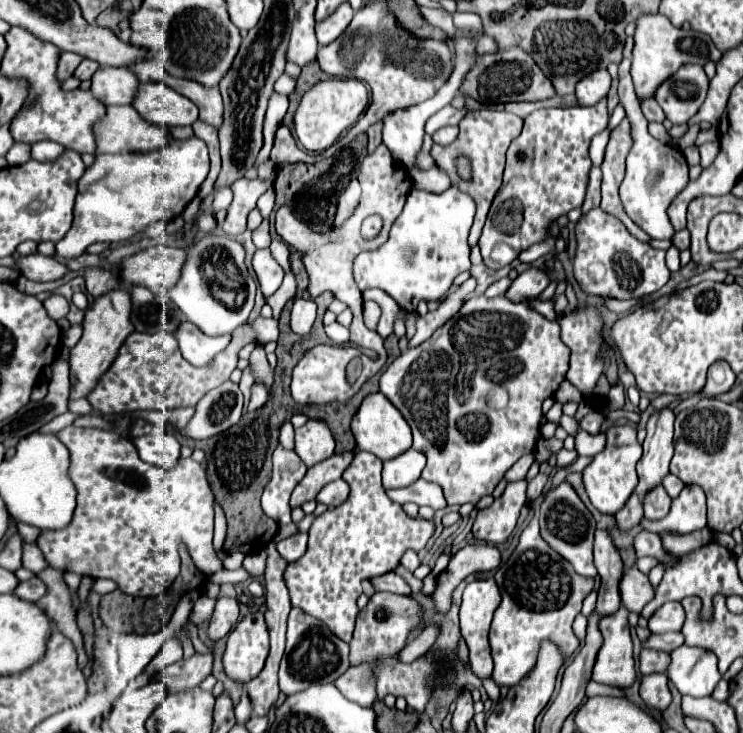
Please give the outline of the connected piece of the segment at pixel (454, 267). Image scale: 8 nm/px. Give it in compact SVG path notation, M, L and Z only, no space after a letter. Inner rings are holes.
M455 187L439 195L411 189L403 213L391 227L387 245L381 245L371 253L361 253L355 259L355 281L359 289L379 287L405 311L415 311L421 299L439 301L453 285L453 279L471 267L467 237L473 225L473 215L475 201Z

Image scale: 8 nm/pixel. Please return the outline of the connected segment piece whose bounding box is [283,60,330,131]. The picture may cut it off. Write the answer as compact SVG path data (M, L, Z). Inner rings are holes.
M313 61L307 67L303 67L297 80L294 92L290 95L290 107L284 116L283 124L287 125L292 131L294 128L294 113L306 91L308 91L317 81L329 79L329 75L323 73L317 61Z

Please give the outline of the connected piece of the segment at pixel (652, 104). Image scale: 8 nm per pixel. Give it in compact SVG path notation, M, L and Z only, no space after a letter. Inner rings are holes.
M643 99L643 101L641 101L641 111L643 111L643 115L647 117L647 121L657 121L657 123L663 123L663 121L665 121L665 113L663 113L663 109L657 105L655 99Z

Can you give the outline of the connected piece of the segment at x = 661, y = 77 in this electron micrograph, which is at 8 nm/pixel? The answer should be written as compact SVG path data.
M643 13L643 17L637 19L637 29L635 29L633 39L635 39L635 43L633 43L631 77L633 77L635 93L639 97L653 97L655 89L685 63L705 65L707 61L721 59L721 51L713 45L711 37L707 37L705 33L699 33L699 31L677 29L667 21L667 17L663 17L659 13L655 13L655 15Z

